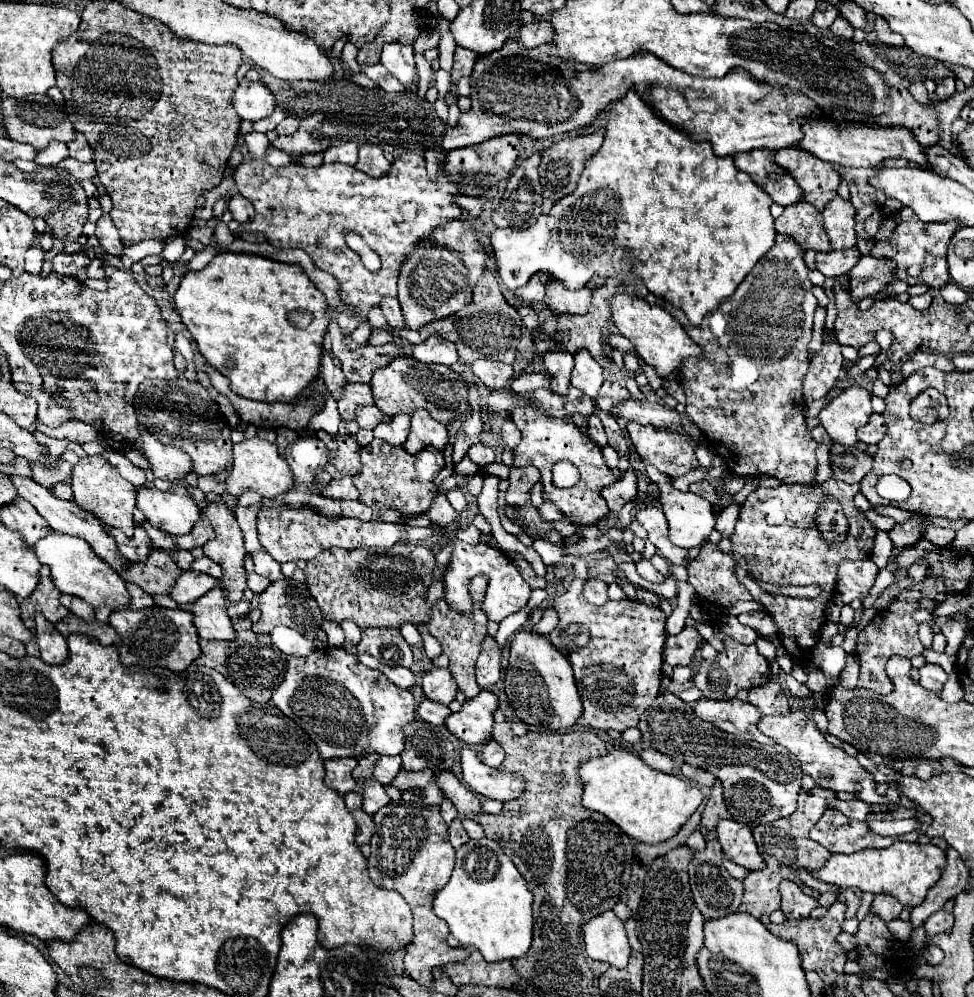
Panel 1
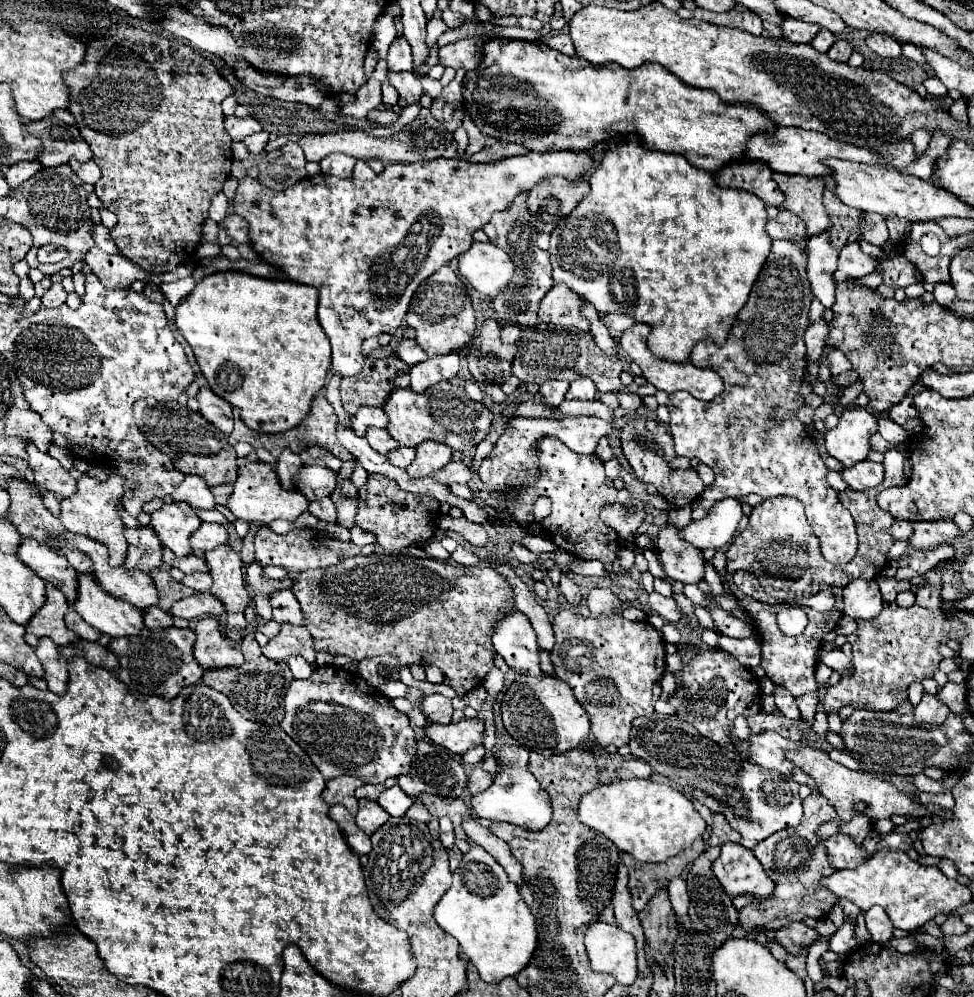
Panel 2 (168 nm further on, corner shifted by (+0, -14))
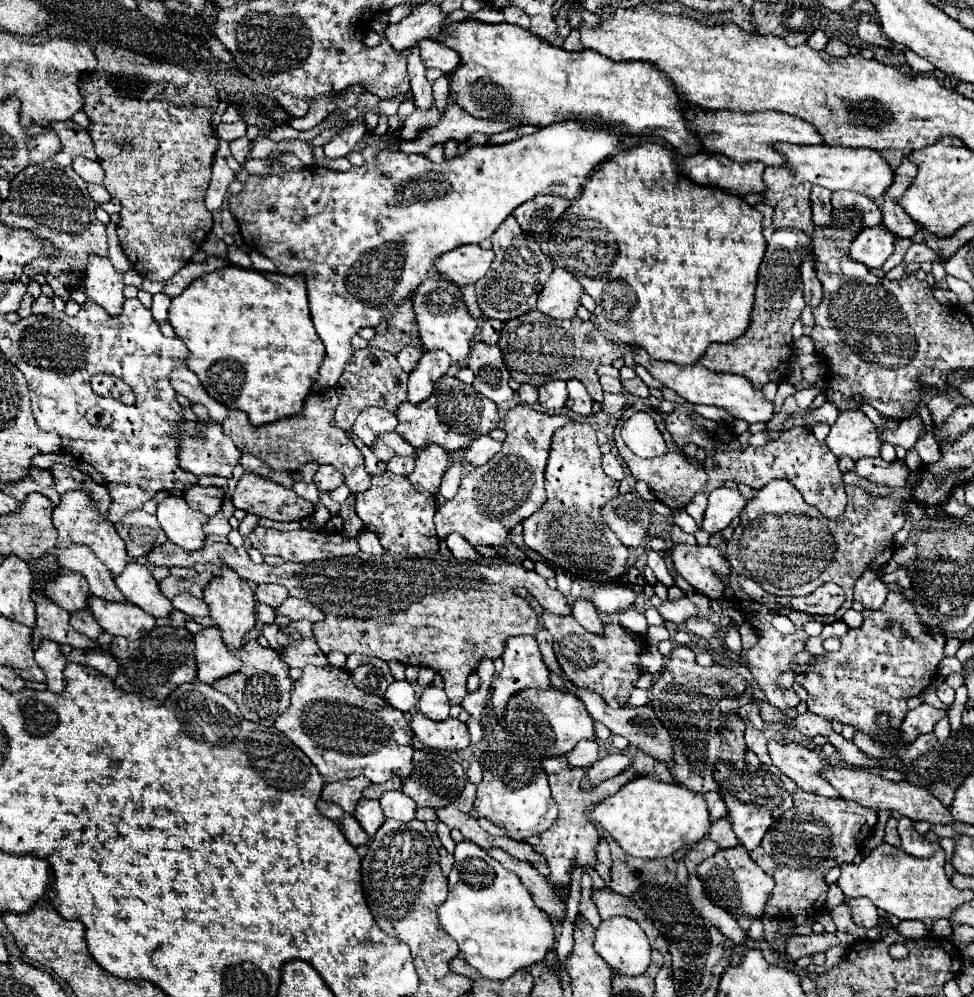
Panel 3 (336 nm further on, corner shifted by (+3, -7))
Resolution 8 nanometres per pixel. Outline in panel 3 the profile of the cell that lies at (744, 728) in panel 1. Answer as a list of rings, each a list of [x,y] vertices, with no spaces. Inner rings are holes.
[[[770,741],[768,749],[772,763],[806,793],[818,793],[832,799],[840,797],[840,793],[834,791],[830,783],[820,777],[820,773],[830,765],[830,761],[824,755],[806,749],[804,745],[798,743],[780,745],[776,741]]]

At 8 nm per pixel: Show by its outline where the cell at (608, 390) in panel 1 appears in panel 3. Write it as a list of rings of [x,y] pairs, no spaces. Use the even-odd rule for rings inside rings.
[[[634,377],[631,380],[625,380],[622,382],[623,389],[626,389],[628,393],[636,395],[636,397],[648,397],[648,387],[644,385],[644,381],[640,377]]]

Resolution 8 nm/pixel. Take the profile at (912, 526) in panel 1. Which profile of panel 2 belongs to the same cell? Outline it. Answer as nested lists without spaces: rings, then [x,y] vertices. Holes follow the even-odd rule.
[[[953,520],[937,522],[915,522],[913,534],[909,538],[909,548],[913,550],[931,550],[943,544],[951,544],[957,536],[957,526]]]

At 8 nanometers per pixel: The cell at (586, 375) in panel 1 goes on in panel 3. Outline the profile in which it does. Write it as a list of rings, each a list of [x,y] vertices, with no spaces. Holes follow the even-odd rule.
[[[570,379],[568,381],[568,401],[566,401],[566,407],[570,411],[574,411],[576,415],[590,415],[594,411],[594,401],[592,397],[588,395],[588,391],[584,389],[584,385],[578,381],[578,379]]]

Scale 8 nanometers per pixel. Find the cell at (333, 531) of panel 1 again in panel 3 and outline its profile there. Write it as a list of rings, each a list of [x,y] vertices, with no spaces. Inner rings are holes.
[[[256,527],[250,535],[252,547],[256,547],[262,555],[280,555],[284,561],[322,561],[322,559],[334,559],[342,555],[356,555],[360,551],[356,539],[346,539],[340,533],[324,533],[324,531],[276,531],[266,527]]]

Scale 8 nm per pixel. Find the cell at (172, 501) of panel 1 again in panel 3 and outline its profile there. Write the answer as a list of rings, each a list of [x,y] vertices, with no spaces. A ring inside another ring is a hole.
[[[168,495],[156,511],[158,523],[162,525],[166,537],[186,551],[198,551],[204,547],[204,531],[202,525],[208,517],[200,511],[190,509],[182,497]]]

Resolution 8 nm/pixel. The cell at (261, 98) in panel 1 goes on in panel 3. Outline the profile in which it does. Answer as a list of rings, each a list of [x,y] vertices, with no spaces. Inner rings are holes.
[[[236,121],[236,123],[220,123],[216,127],[216,133],[218,133],[218,139],[224,139],[224,141],[234,141],[234,139],[240,139],[246,135],[246,123],[244,121]]]

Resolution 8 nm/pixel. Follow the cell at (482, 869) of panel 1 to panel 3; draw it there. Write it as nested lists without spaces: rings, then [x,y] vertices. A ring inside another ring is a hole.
[[[470,841],[456,845],[454,859],[456,863],[448,875],[450,893],[438,909],[438,917],[442,929],[458,943],[460,957],[494,981],[504,981],[516,971],[542,961],[554,947],[554,927],[520,879]]]

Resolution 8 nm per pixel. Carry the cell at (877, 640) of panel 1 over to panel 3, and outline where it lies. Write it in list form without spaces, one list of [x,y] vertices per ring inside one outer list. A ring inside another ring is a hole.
[[[898,591],[888,593],[888,613],[884,607],[876,611],[864,609],[862,627],[848,629],[840,639],[840,651],[818,655],[794,677],[794,681],[808,691],[808,711],[852,725],[884,745],[896,743],[900,723],[908,711],[906,701],[920,695],[938,675],[938,663],[944,659],[946,641],[942,635],[928,635],[912,605],[906,599],[894,603],[898,601],[896,597]],[[878,715],[888,715],[888,731],[878,727]]]

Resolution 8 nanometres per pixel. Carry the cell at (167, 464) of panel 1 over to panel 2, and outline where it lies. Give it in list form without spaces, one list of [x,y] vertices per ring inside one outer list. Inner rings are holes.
[[[185,476],[183,484],[179,484],[171,496],[173,500],[187,502],[193,508],[201,508],[201,510],[215,508],[213,494],[199,476]]]

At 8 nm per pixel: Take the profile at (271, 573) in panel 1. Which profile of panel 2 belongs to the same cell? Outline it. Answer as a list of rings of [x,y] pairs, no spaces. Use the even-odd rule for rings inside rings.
[[[275,590],[275,594],[271,594],[269,602],[273,608],[275,622],[279,622],[279,624],[289,622],[295,626],[305,626],[305,618],[301,614],[299,602],[291,590]]]

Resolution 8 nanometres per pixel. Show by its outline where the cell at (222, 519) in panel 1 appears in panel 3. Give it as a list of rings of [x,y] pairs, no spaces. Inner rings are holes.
[[[222,567],[222,575],[214,577],[208,587],[204,589],[204,601],[210,607],[210,617],[214,621],[214,625],[220,629],[222,639],[226,643],[226,647],[234,653],[242,647],[242,639],[244,635],[256,625],[256,599],[254,599],[254,591],[250,587],[248,581],[240,579],[236,575],[236,571],[230,571],[230,567]]]

